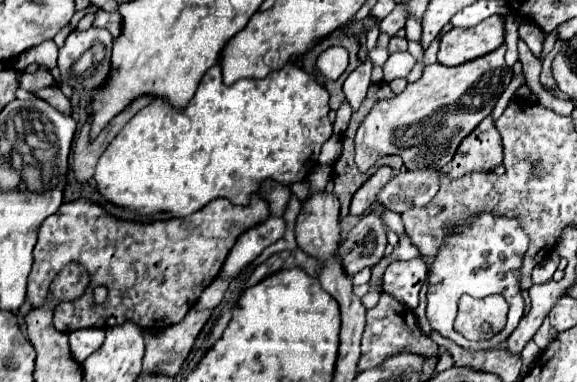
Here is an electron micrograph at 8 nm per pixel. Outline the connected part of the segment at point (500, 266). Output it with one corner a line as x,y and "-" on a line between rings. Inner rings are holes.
481,214
475,218
475,222
469,228
455,228
447,234
447,240
441,244
439,254
435,256
435,262
429,270
429,290
427,290
427,320
433,330
437,330
441,336
451,338
463,348
469,350
491,350
499,346
499,342
507,340
509,334
517,328
521,316
523,316
523,298
519,288
519,268
521,268
521,256
527,250
529,238
523,232
523,228
517,224
517,220
501,218
493,214
-
463,294
473,296
489,296
489,294
501,294
507,304
507,324
503,332
497,332
495,336
487,340
467,340
463,334
455,332
453,320
457,312
457,302

